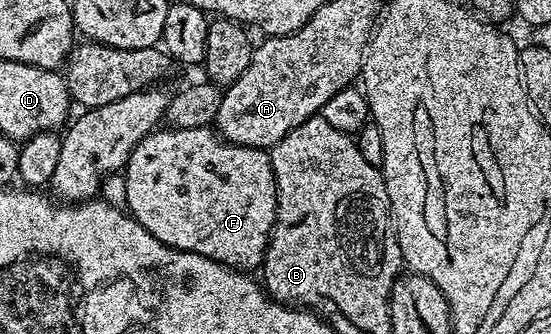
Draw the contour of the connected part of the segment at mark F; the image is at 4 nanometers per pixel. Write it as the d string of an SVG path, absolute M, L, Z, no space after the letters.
M161 127L152 133L148 133L135 147L135 151L129 156L129 162L125 164L123 176L127 183L127 199L125 205L128 212L145 228L159 239L159 243L167 243L176 249L191 251L195 255L203 255L212 261L223 263L229 269L238 271L253 271L260 266L265 259L265 252L269 246L269 236L273 230L273 224L277 218L277 188L275 187L275 175L271 167L271 159L268 152L255 147L243 147L226 143L212 128L203 129L175 129Z

